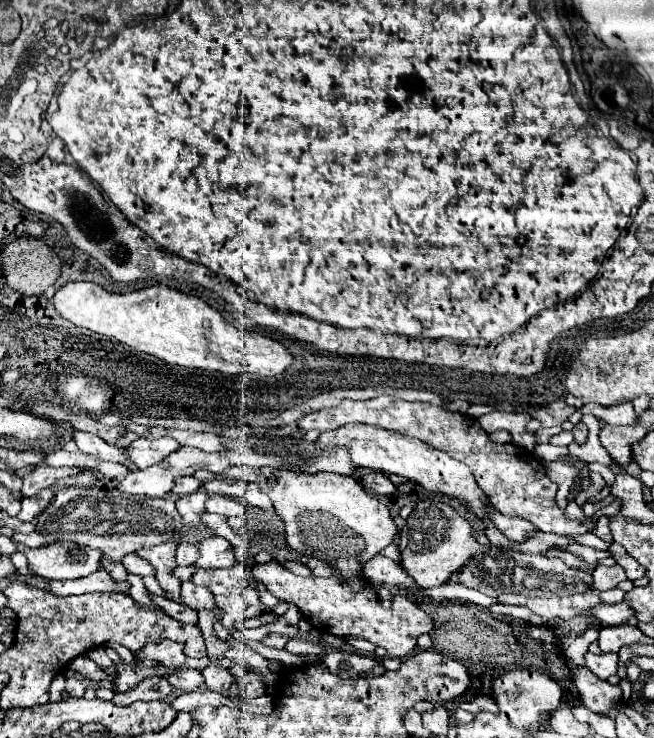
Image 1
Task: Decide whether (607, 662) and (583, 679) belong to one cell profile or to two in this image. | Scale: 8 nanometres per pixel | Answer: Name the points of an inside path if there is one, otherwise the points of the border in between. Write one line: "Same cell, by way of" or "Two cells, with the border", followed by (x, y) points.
Two cells, with the border (585, 666), (588, 669), (590, 669), (590, 671), (596, 677), (599, 677), (603, 680), (608, 680)

